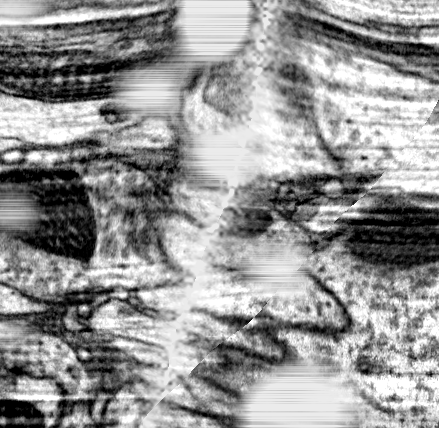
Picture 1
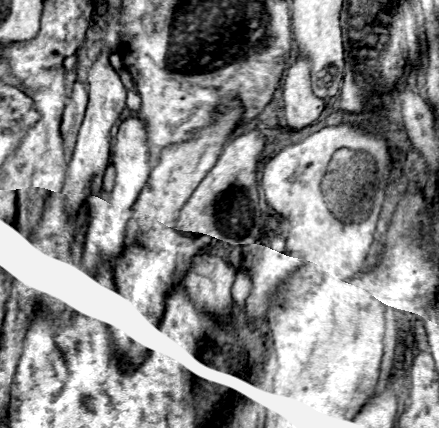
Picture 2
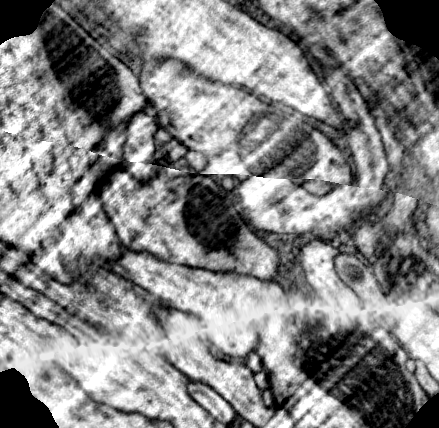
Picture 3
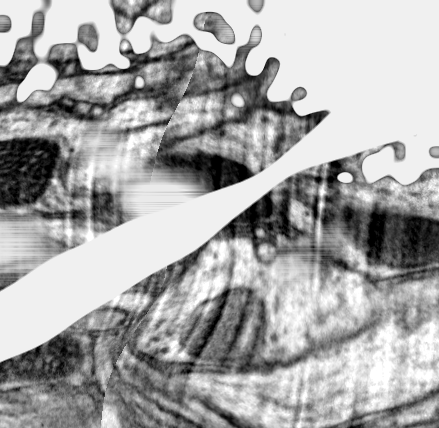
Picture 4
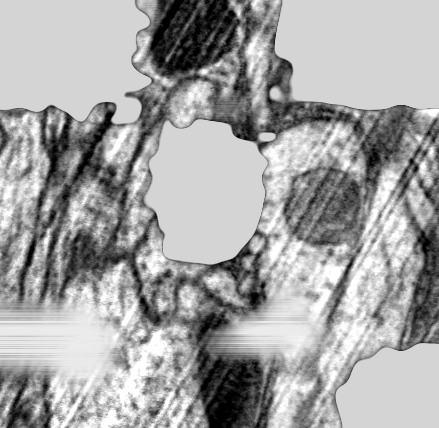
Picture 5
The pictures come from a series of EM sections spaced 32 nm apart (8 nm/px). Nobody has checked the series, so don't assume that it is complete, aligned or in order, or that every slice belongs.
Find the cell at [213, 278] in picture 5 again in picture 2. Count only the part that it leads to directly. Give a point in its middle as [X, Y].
[210, 284]

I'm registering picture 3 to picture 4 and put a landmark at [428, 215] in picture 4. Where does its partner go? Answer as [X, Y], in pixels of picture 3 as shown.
[52, 79]

